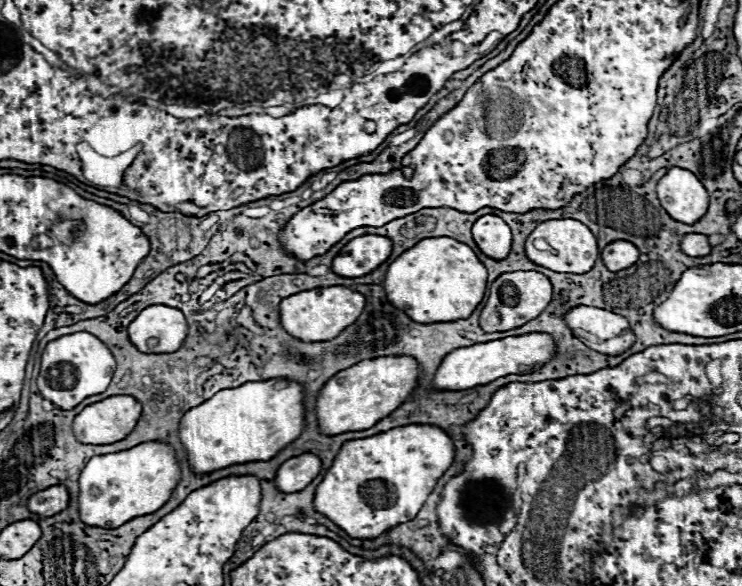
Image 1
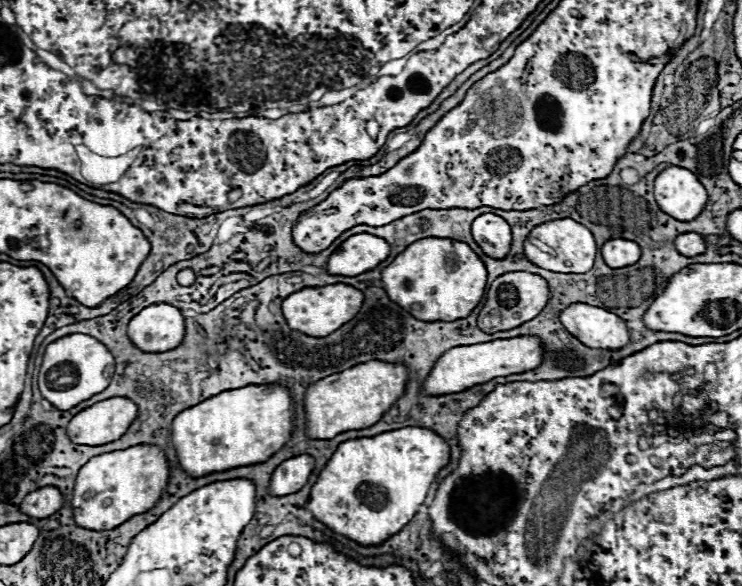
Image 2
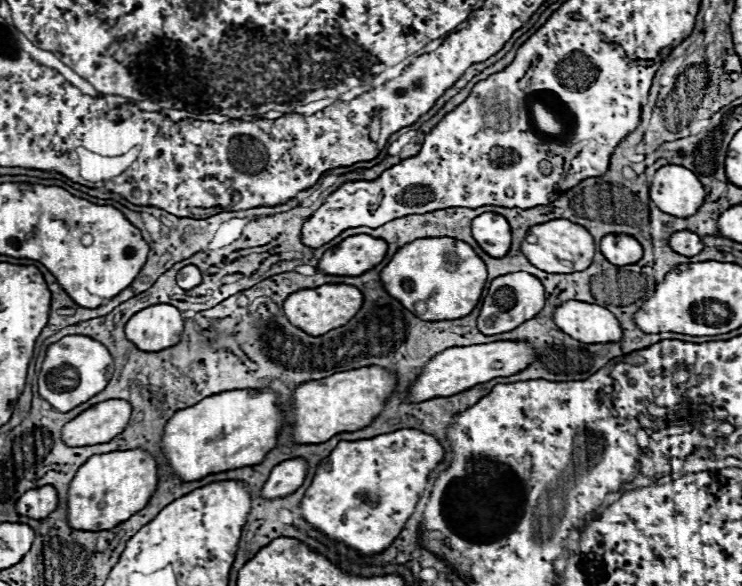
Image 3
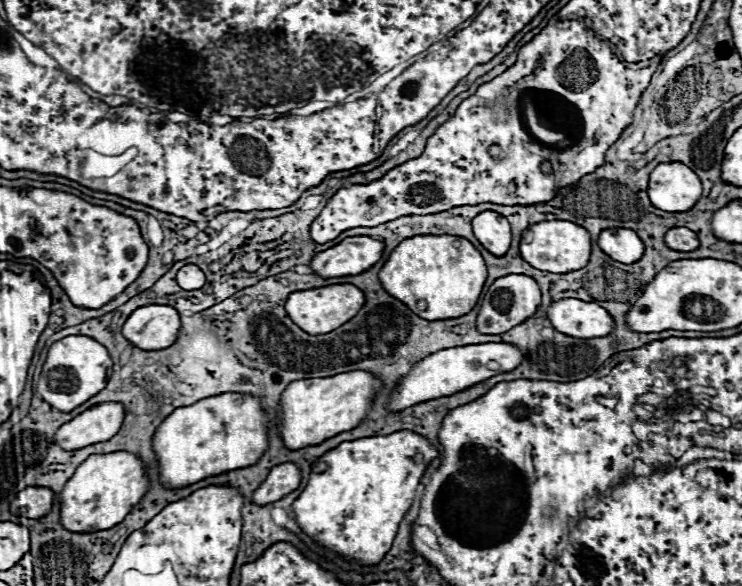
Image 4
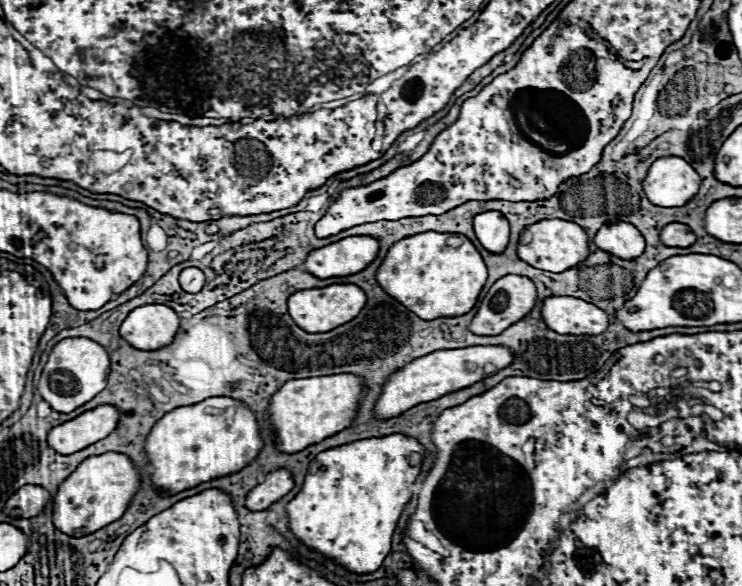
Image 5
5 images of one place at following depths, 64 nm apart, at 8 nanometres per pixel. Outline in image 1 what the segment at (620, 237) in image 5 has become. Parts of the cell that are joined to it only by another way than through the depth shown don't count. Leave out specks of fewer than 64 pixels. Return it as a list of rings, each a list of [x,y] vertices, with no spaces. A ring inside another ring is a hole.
[[[614,240],[602,250],[602,260],[610,272],[630,268],[638,260],[638,248],[628,240]]]

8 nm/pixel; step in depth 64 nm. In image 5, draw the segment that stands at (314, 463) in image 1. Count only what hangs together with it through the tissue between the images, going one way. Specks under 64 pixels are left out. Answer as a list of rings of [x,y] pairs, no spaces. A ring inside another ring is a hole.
[[[278,468],[276,472],[270,472],[262,484],[258,484],[248,496],[246,496],[246,508],[250,510],[266,510],[270,504],[278,502],[284,494],[288,494],[294,488],[294,478],[288,468]]]

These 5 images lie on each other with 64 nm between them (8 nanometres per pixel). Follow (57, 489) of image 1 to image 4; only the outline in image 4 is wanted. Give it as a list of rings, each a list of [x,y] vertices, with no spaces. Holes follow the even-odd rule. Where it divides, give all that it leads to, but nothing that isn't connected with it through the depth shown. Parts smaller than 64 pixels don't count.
[[[26,488],[10,504],[10,512],[24,518],[42,518],[50,512],[54,492],[50,488]]]

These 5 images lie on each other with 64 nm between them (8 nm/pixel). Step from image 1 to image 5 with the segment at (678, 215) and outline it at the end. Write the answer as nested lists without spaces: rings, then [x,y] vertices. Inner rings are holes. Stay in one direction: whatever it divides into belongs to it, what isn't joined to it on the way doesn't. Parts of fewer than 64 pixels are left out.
[[[658,158],[642,182],[648,200],[662,208],[680,208],[700,190],[700,176],[694,168],[678,158]]]

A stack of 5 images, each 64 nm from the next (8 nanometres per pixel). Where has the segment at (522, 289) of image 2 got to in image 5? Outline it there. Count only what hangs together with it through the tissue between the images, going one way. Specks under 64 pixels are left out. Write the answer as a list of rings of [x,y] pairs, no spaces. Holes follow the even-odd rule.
[[[516,274],[502,276],[500,280],[494,282],[494,286],[484,296],[478,308],[478,314],[474,316],[470,324],[470,330],[478,336],[496,336],[504,332],[506,328],[510,328],[512,324],[516,324],[516,320],[522,320],[536,306],[536,300],[538,300],[538,294],[532,280],[528,280],[526,276],[516,276]]]

